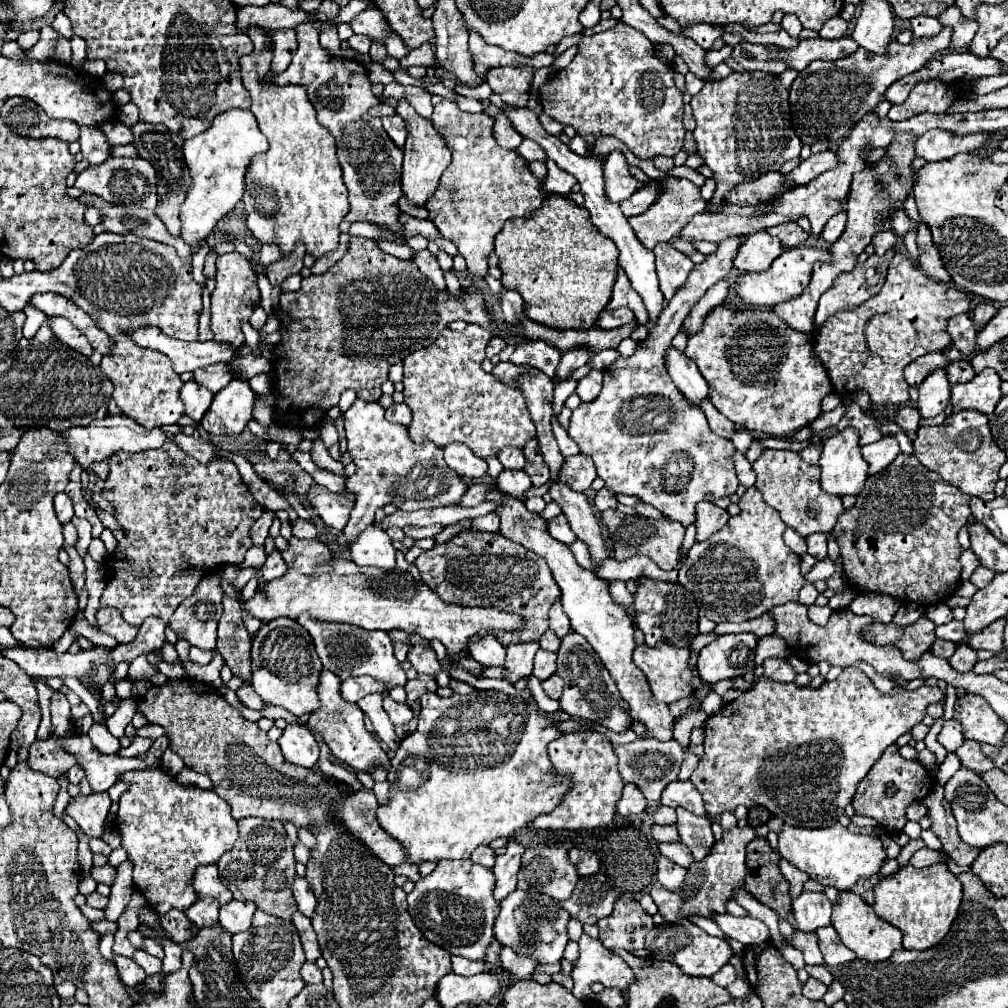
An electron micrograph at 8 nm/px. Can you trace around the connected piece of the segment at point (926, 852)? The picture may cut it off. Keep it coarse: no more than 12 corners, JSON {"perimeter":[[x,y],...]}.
{"perimeter":[[921,848],[911,856],[911,866],[925,868],[943,862],[939,852]]}

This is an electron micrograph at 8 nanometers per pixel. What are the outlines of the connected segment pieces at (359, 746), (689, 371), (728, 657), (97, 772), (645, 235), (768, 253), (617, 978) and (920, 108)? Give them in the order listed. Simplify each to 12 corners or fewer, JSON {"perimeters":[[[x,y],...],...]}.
{"perimeters":[[[321,672],[321,708],[307,728],[355,770],[389,768],[357,704],[341,700],[341,680]],[[673,346],[667,372],[693,406],[709,396],[697,364]],[[723,634],[697,658],[703,682],[753,670],[757,638]],[[87,734],[61,740],[75,754],[93,792],[109,790],[121,772],[155,764],[169,746],[157,738],[145,760],[99,754]],[[685,178],[663,184],[647,212],[629,218],[645,248],[671,242],[707,202]],[[759,230],[739,246],[733,268],[767,270],[781,252],[779,238]],[[581,936],[573,996],[587,1000],[593,982],[627,988],[631,968],[601,940]],[[919,82],[903,104],[891,106],[891,120],[921,112],[943,114],[963,94],[959,82]]]}

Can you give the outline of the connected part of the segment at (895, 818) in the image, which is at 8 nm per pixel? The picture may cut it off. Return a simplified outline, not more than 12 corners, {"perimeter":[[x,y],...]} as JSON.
{"perimeter":[[891,744],[859,782],[853,808],[899,834],[935,778]]}

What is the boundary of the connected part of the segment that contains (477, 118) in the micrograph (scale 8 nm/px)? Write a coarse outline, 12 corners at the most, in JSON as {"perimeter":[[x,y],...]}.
{"perimeter":[[441,100],[431,120],[453,158],[425,204],[485,278],[507,220],[543,202],[493,118]]}

